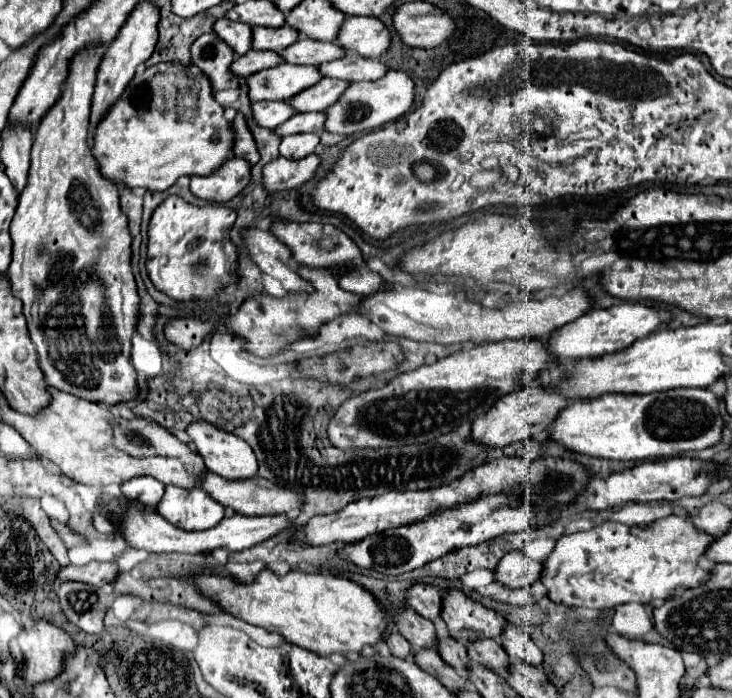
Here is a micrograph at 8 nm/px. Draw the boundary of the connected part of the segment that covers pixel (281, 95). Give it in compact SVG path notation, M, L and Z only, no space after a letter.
M284 62L248 76L250 100L290 100L320 80L322 74L318 74L316 66L290 66Z

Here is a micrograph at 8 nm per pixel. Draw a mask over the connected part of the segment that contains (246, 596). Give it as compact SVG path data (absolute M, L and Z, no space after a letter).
M268 568L260 572L252 584L238 584L232 578L200 574L194 578L196 586L222 602L222 608L232 616L282 634L290 644L316 652L318 656L332 654L360 654L364 646L374 646L384 638L388 614L372 592L364 586L332 574L304 574L298 570L286 576L276 576Z

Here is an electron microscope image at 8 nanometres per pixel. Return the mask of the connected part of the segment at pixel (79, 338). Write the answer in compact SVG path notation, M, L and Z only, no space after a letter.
M86 46L74 54L60 98L34 130L28 184L20 192L20 204L10 226L14 250L8 280L12 294L24 304L28 332L46 382L74 396L112 406L130 400L138 390L136 372L130 364L130 338L138 324L140 298L130 268L132 238L128 218L120 210L118 188L102 178L98 162L94 162L94 154L88 148L90 102L102 54L102 46Z

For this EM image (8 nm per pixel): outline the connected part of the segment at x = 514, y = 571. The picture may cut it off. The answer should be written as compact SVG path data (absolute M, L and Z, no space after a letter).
M520 550L506 554L494 568L496 582L510 590L526 588L528 584L532 584L534 580L540 578L540 572L542 572L542 562L530 560Z

